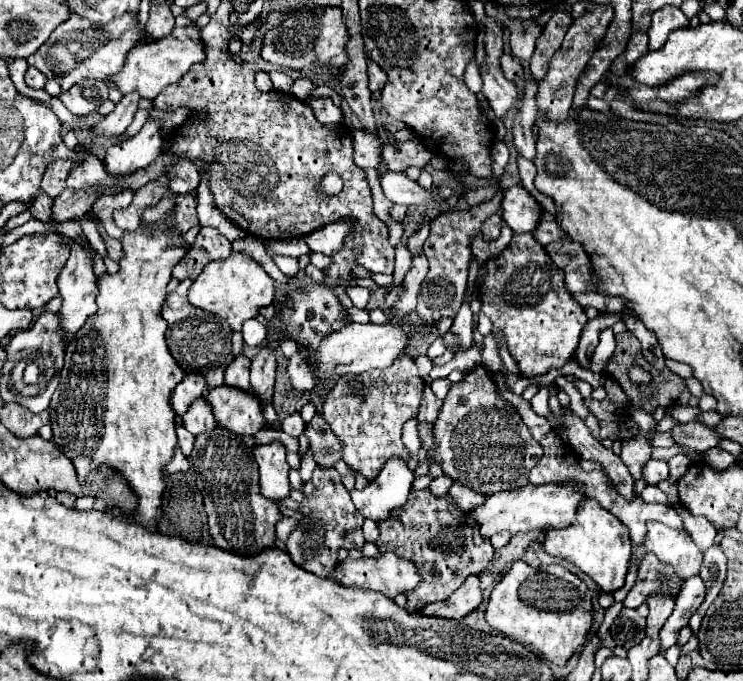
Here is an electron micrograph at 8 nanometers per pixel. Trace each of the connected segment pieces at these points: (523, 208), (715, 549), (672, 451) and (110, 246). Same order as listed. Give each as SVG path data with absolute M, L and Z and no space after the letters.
M513 185L503 193L501 219L511 227L513 233L535 231L535 219L539 219L539 203L535 203L523 187Z
M711 545L707 549L705 557L703 557L703 565L701 565L701 571L699 571L699 577L703 579L703 583L707 587L707 593L705 593L705 599L703 599L701 607L695 611L695 615L689 621L689 627L691 627L693 635L697 635L705 611L709 609L709 605L715 601L715 597L719 595L719 591L723 587L725 565L727 565L727 561L725 561L725 555L723 555L721 547L719 545Z
M676 444L669 448L653 447L651 458L668 461L670 458L677 454L682 453L680 452L680 449Z
M99 223L97 229L99 229L99 233L101 233L103 241L105 241L105 247L107 247L107 251L109 251L109 257L111 257L113 261L119 261L119 257L121 257L121 241L109 237L107 231L105 231L105 227L103 227L103 223Z

